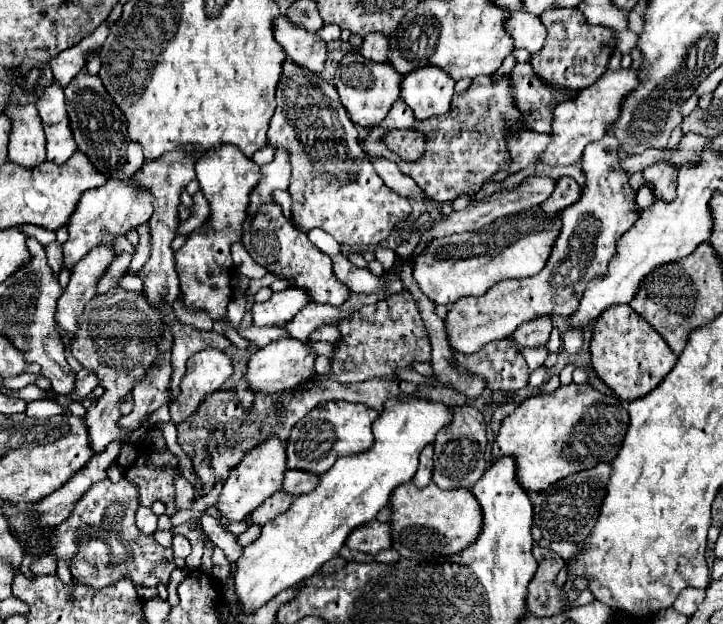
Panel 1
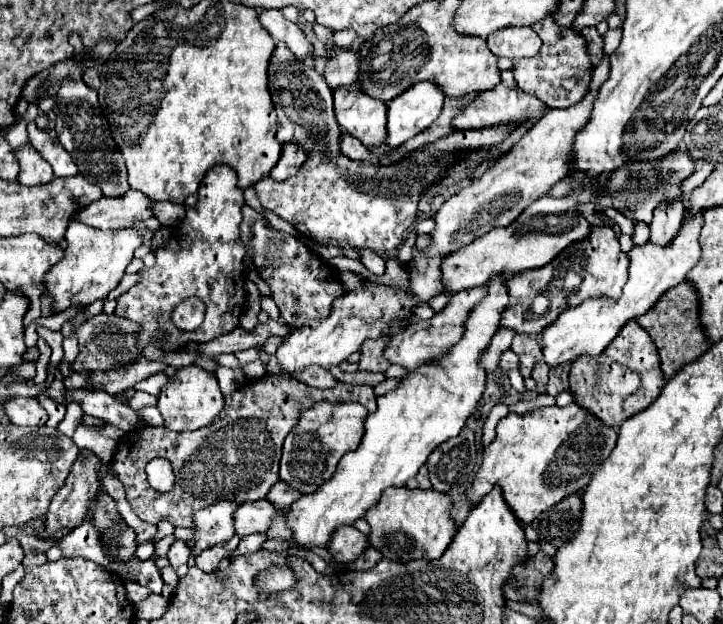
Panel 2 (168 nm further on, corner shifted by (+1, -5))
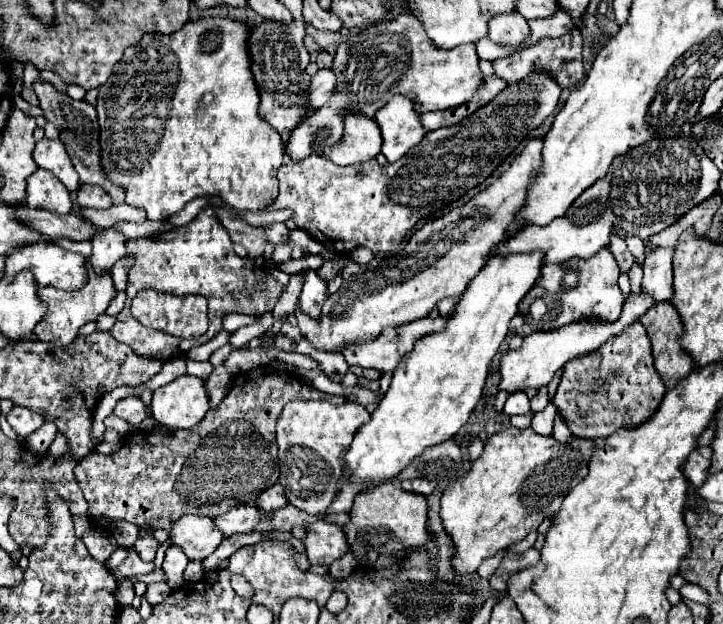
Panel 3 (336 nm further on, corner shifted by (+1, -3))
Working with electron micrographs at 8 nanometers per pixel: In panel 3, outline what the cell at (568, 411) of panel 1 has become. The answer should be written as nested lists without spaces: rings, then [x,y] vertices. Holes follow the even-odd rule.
[[[508,427],[488,437],[484,453],[472,463],[466,477],[446,487],[440,499],[440,517],[456,547],[452,567],[460,575],[476,571],[484,559],[522,541],[544,517],[558,513],[566,493],[586,477],[584,471],[594,449],[594,439],[572,435],[568,443],[560,443],[552,435],[534,433],[530,427],[522,431]]]

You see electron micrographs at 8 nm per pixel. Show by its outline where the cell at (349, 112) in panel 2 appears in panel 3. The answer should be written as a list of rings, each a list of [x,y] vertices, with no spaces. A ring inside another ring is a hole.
[[[346,111],[342,119],[344,119],[344,137],[340,143],[332,145],[328,153],[324,153],[324,157],[334,161],[336,165],[354,165],[354,163],[362,163],[362,161],[376,157],[382,147],[382,135],[378,133],[378,123],[374,121],[374,117],[366,117],[364,113]]]

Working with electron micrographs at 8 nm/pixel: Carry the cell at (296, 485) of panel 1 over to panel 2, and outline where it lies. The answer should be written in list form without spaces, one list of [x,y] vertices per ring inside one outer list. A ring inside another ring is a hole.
[[[278,481],[278,483],[274,483],[272,485],[272,489],[268,491],[268,495],[266,495],[266,499],[270,501],[270,503],[274,503],[274,507],[276,509],[288,509],[294,501],[298,501],[302,495],[298,495],[298,491],[294,491],[288,483],[282,483],[282,481]]]

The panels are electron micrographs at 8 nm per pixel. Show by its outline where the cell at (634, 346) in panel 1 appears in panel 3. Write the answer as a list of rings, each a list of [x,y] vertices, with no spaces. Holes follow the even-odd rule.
[[[636,321],[624,333],[620,333],[618,337],[604,343],[596,353],[578,357],[578,359],[572,359],[570,363],[566,363],[562,369],[562,381],[558,385],[558,391],[552,399],[552,403],[558,407],[558,413],[568,423],[572,435],[586,437],[586,439],[598,439],[598,437],[610,437],[620,427],[636,427],[636,425],[644,423],[646,417],[650,417],[658,409],[664,393],[666,393],[664,381],[658,377],[658,373],[652,365],[650,339],[648,339],[642,323]]]

